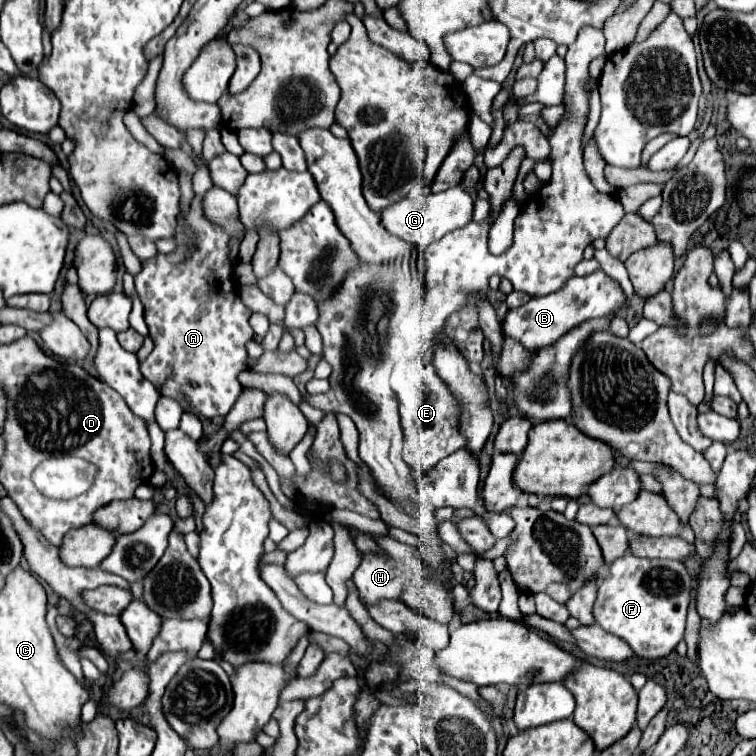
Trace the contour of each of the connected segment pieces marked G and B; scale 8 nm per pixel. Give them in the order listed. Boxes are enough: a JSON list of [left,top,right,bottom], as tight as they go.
[[380,188,474,248],[502,270,626,350]]

